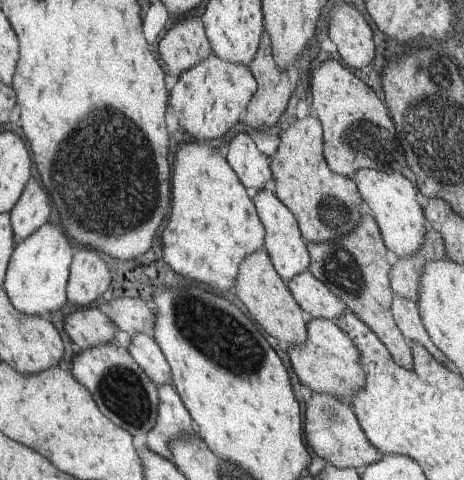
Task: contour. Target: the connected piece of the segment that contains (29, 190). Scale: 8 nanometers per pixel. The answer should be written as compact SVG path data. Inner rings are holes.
M31 177L22 197L11 211L14 235L17 244L37 232L49 218L47 192L37 178Z

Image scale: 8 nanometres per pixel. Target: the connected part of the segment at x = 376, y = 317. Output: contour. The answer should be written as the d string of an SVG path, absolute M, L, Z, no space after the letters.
M362 214L356 227L324 243L309 244L310 267L308 268L327 288L339 295L353 312L356 312L386 346L387 352L404 369L412 369L413 356L409 343L399 332L398 325L390 311L390 278L387 278L389 264L385 260L385 246L381 242L381 232L371 214Z

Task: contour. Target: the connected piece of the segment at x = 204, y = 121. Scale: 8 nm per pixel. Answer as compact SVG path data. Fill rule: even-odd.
M213 52L207 59L182 72L179 80L171 89L171 106L179 120L181 131L185 128L188 135L195 139L205 139L208 142L218 143L220 138L223 138L237 124L241 112L248 108L248 104L257 91L258 80L249 66L235 61L223 60Z

